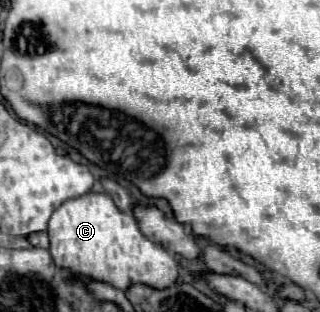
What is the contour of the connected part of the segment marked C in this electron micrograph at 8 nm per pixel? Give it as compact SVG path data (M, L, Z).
M89 192L85 196L63 202L49 220L51 256L55 266L67 268L77 276L107 282L119 290L131 284L145 284L157 290L169 288L177 280L177 262L161 246L147 240L131 212L121 212L109 194Z

